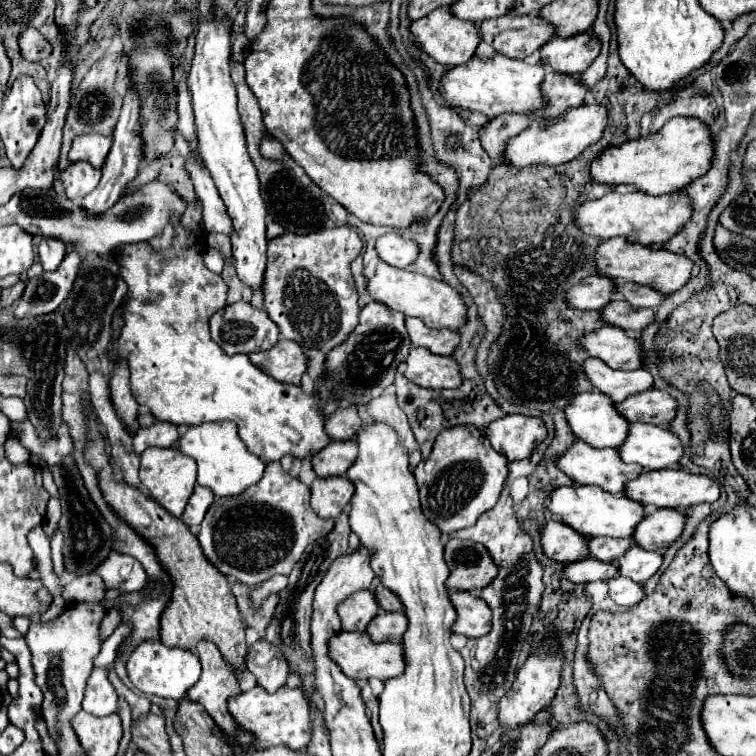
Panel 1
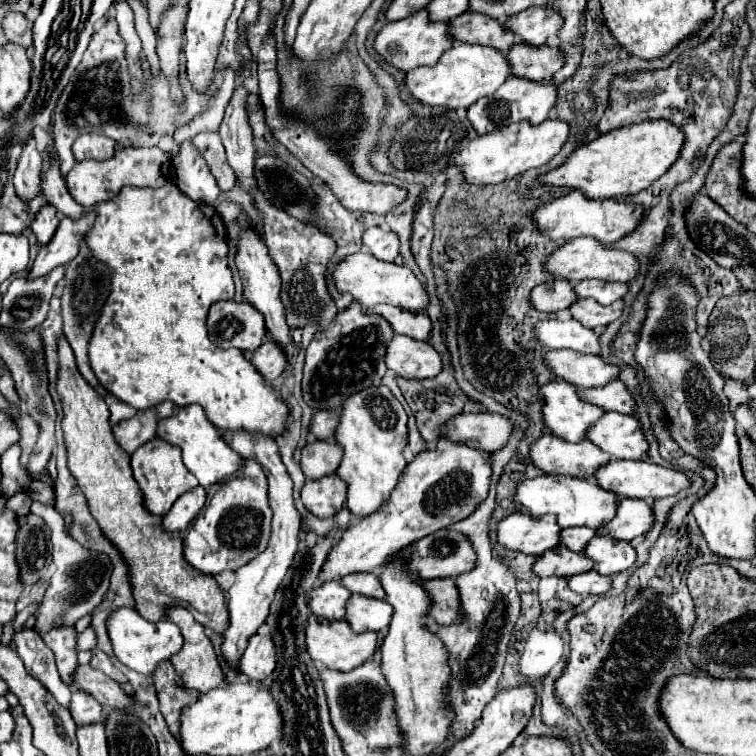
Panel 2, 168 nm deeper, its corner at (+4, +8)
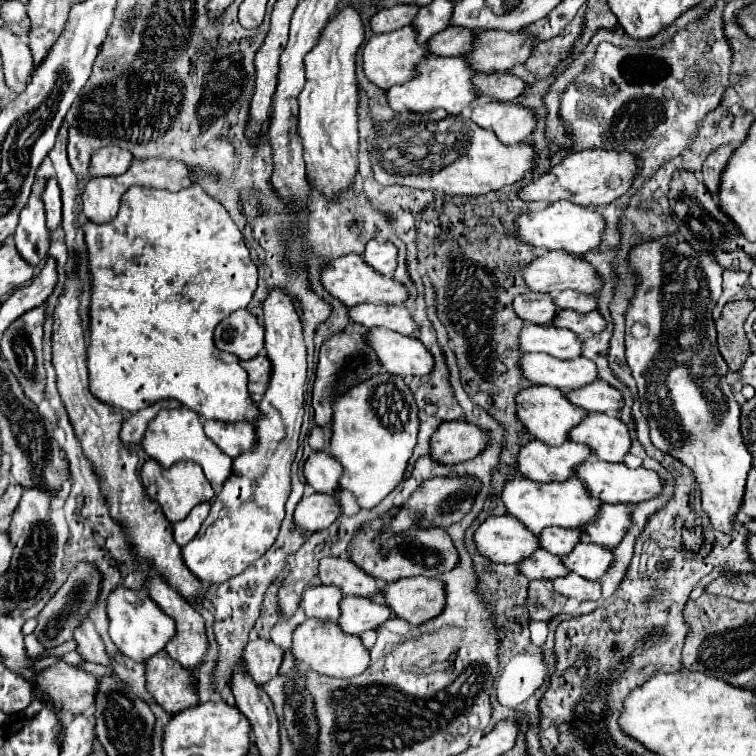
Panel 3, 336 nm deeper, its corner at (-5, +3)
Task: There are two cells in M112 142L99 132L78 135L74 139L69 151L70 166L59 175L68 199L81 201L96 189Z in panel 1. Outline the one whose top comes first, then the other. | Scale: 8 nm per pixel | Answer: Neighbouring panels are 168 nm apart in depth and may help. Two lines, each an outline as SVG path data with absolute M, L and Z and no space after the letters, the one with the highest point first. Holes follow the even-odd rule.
M99 132L78 135L71 145L69 160L71 162L87 162L95 169L101 169L108 152L112 148L113 140L104 137Z
M70 162L65 171L61 171L59 182L65 189L65 196L72 201L81 201L96 189L101 179L101 169L95 169L87 162Z

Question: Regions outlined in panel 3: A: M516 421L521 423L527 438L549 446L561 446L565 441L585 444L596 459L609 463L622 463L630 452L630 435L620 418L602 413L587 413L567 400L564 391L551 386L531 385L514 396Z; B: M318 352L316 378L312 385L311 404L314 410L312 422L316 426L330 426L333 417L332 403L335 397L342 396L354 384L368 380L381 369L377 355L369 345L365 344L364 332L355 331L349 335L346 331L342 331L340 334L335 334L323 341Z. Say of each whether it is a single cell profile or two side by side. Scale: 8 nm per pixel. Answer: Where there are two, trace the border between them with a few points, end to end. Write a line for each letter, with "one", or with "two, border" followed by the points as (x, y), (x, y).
A: two, border (588, 413), (568, 432), (568, 440)
B: one

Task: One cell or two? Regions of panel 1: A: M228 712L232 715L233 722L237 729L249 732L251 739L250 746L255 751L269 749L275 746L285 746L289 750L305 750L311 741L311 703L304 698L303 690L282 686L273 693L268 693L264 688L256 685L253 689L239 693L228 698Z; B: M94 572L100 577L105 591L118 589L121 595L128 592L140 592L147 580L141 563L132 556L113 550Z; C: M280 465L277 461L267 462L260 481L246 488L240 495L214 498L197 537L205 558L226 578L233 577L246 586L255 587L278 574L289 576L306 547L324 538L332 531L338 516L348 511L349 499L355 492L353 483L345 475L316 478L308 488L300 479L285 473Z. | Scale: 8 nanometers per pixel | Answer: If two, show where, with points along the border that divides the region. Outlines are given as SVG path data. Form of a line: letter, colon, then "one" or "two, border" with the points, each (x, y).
A: one
B: one
C: two, border (309, 488), (309, 504), (311, 508), (320, 517), (334, 520)

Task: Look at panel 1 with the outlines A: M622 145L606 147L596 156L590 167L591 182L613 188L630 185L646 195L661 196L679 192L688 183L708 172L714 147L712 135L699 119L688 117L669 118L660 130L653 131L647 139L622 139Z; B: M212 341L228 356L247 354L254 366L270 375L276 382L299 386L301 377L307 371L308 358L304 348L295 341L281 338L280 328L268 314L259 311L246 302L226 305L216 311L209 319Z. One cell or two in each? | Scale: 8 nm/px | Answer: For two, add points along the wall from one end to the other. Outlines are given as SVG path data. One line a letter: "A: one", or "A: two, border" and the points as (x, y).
A: one
B: two, border (280, 337), (265, 351), (253, 351), (247, 354)

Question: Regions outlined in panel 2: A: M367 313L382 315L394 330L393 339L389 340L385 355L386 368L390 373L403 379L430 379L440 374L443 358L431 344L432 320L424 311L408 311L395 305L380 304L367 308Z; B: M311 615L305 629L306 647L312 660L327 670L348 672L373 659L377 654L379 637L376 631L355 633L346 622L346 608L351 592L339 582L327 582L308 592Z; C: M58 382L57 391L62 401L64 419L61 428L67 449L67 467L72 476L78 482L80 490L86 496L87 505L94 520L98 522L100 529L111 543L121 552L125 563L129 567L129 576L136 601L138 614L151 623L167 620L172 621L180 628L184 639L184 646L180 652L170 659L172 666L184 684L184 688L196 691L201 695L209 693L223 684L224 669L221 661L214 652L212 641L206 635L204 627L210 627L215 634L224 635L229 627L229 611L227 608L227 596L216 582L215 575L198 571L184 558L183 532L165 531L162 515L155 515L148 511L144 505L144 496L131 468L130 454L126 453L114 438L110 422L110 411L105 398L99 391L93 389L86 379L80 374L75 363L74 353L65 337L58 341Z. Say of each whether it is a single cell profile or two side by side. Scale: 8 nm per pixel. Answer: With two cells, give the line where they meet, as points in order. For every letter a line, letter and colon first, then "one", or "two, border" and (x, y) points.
A: two, border (395, 334), (405, 334), (417, 340), (430, 342)
B: two, border (311, 614), (318, 614), (330, 621), (344, 620)
C: two, border (167, 619), (166, 613), (171, 608), (182, 607), (204, 626)

